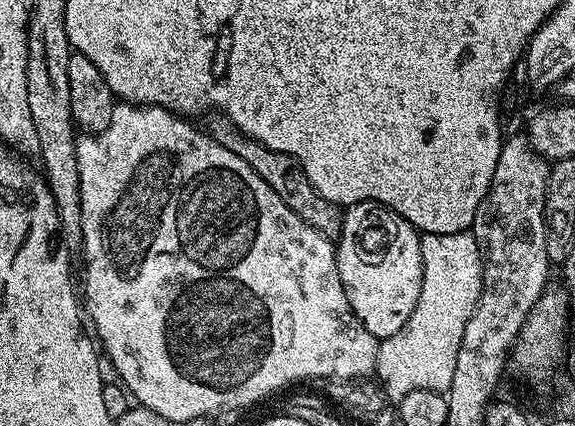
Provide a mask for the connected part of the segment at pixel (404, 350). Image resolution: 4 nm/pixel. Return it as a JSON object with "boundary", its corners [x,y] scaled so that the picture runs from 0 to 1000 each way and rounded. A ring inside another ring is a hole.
{"boundary":[[[802,540],[784,549],[734,549],[734,599],[737,601],[737,657],[730,676],[730,704],[710,761],[682,789],[663,796],[654,826],[650,878],[671,932],[689,948],[710,930],[710,920],[725,915],[781,918],[786,901],[786,873],[793,873],[793,836],[800,836],[800,798],[807,798],[807,770],[838,690],[838,594],[823,547]]]}

